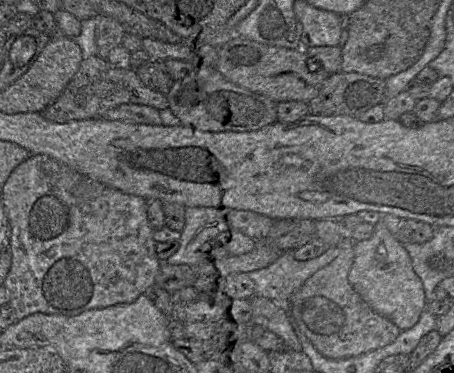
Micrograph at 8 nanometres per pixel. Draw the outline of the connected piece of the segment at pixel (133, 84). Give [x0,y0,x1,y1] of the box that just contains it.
[43,56,168,123]

